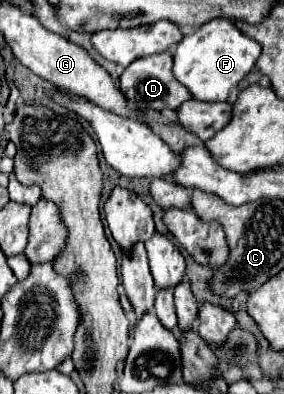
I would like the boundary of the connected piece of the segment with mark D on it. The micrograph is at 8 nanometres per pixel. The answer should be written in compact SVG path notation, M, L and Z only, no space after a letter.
M161 52L151 58L137 58L135 62L131 62L131 66L125 68L125 72L119 78L119 86L133 108L175 112L177 106L181 106L191 98L191 92L181 82L175 82L175 76L171 74L171 66L173 66L173 54Z

